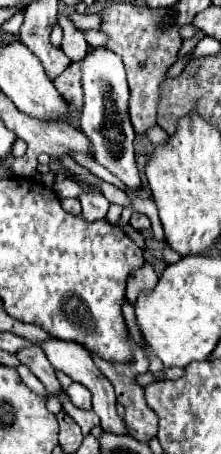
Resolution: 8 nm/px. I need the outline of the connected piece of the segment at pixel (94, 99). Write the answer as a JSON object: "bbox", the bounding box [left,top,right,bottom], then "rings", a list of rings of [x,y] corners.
{"bbox":[82,47,140,187],"rings":[[[96,47],[88,51],[82,69],[82,87],[84,87],[84,109],[82,109],[82,131],[92,141],[94,159],[114,173],[126,187],[140,187],[140,175],[134,161],[134,127],[128,117],[128,85],[122,59],[108,51],[106,47]]]}

